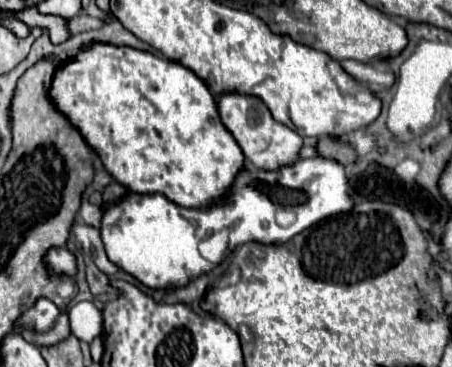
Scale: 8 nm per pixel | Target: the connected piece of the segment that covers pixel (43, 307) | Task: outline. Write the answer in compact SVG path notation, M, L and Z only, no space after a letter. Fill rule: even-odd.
M38 299L32 309L28 309L18 321L16 327L20 325L32 325L36 331L46 331L52 327L54 319L60 315L60 309L50 301L50 299Z

